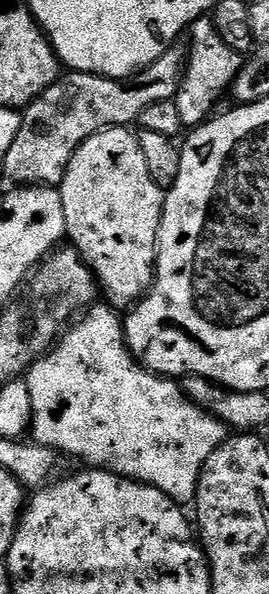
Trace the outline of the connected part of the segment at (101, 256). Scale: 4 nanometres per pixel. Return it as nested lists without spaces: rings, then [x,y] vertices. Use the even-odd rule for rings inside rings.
[[[127,127],[107,128],[105,132],[94,134],[86,142],[82,142],[80,149],[74,154],[74,158],[70,158],[70,166],[64,175],[64,181],[58,186],[60,197],[62,198],[62,210],[66,214],[66,236],[70,241],[71,247],[80,253],[84,263],[88,269],[96,276],[96,283],[99,291],[102,293],[109,305],[113,309],[127,309],[129,306],[135,305],[152,287],[156,278],[156,243],[160,241],[160,223],[164,217],[164,198],[165,189],[159,188],[154,182],[154,178],[150,178],[150,170],[146,166],[146,157],[142,154],[142,146],[140,145],[139,135]]]

